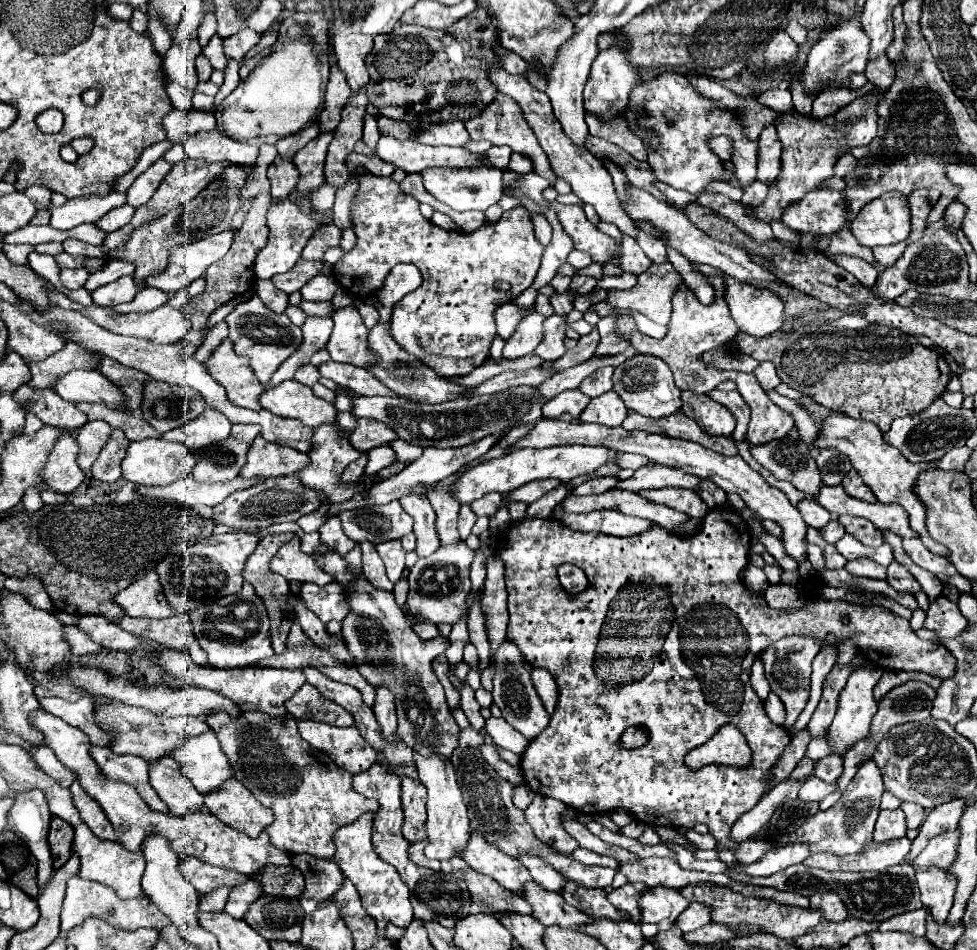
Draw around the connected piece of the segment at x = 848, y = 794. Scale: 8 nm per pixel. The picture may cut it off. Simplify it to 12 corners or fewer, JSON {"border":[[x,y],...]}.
{"border":[[873,760],[833,808],[805,818],[781,844],[857,854],[873,840],[884,791]]}

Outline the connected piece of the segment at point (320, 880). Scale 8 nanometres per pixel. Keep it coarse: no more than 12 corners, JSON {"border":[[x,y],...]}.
{"border":[[297,854],[305,876],[299,902],[307,914],[343,882],[337,864]]}

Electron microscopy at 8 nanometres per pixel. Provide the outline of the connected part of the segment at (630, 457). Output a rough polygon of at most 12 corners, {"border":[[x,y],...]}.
{"border":[[617,452],[617,464],[621,468],[637,470],[649,460],[635,454]]}

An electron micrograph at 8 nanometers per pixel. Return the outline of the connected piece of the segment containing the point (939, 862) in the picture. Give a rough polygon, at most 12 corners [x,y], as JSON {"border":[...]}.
{"border":[[959,830],[931,838],[911,862],[915,868],[949,868]]}

